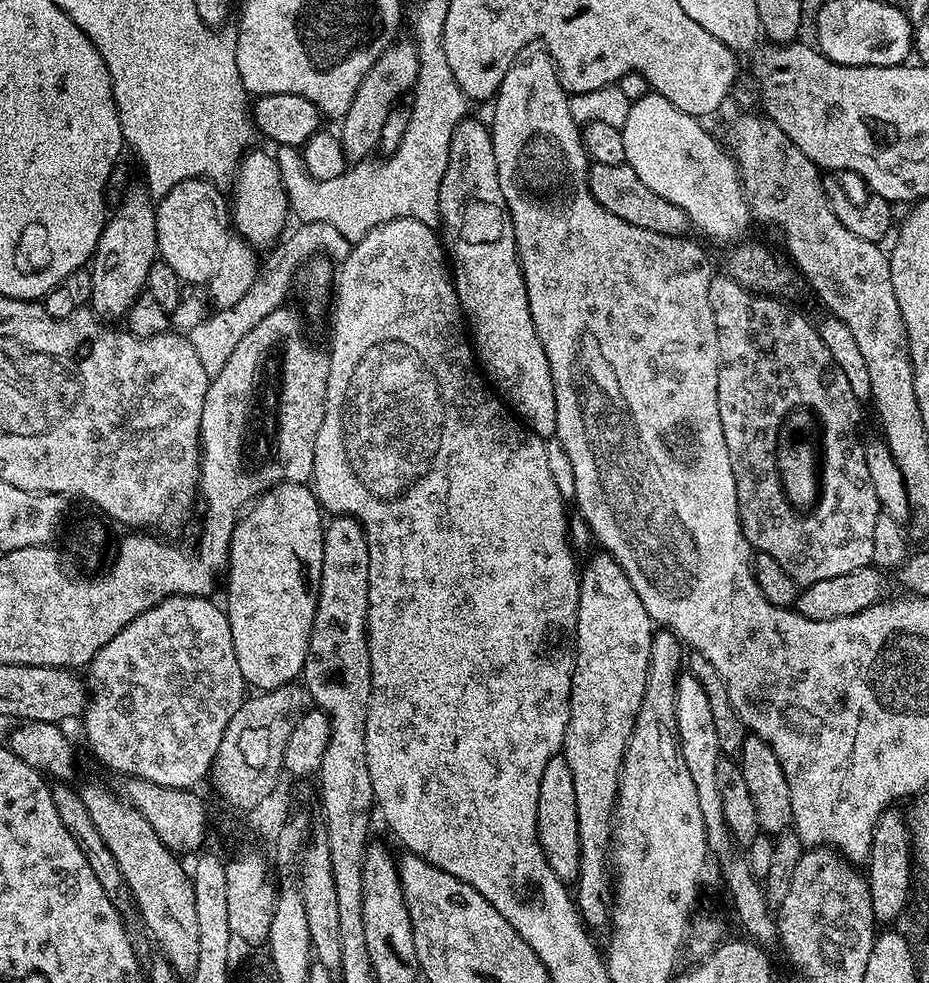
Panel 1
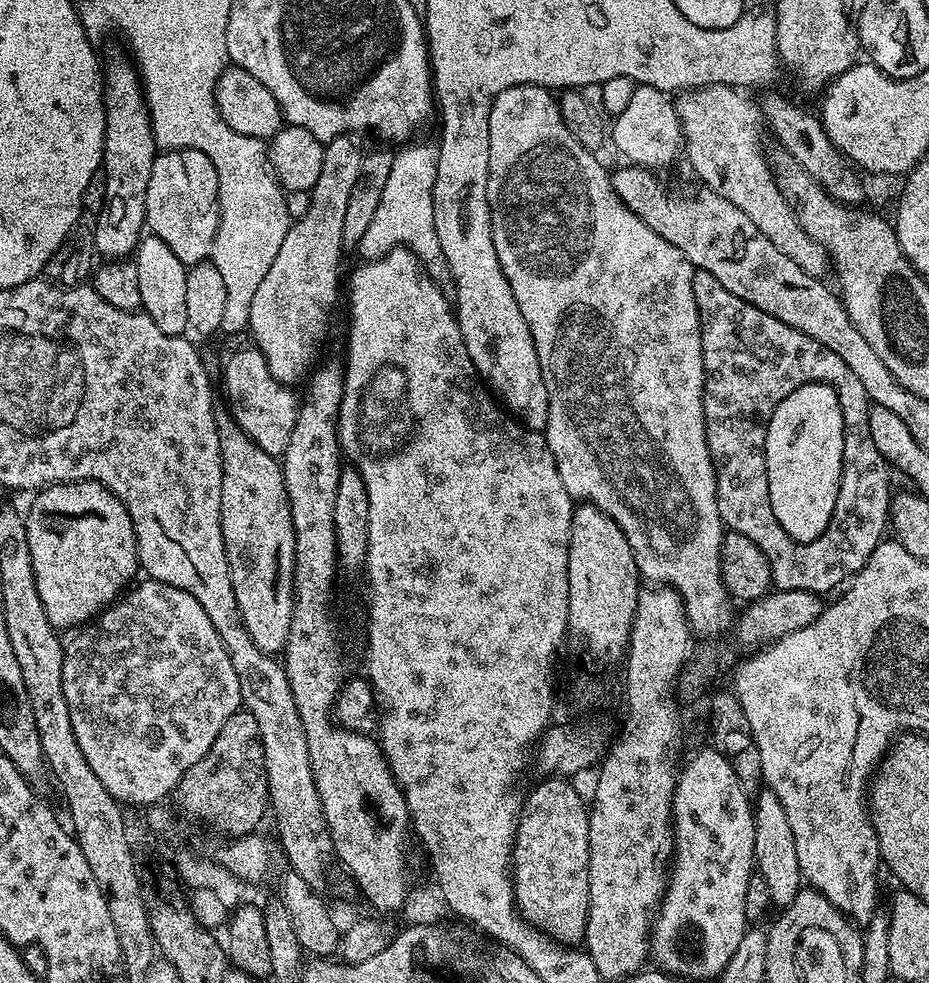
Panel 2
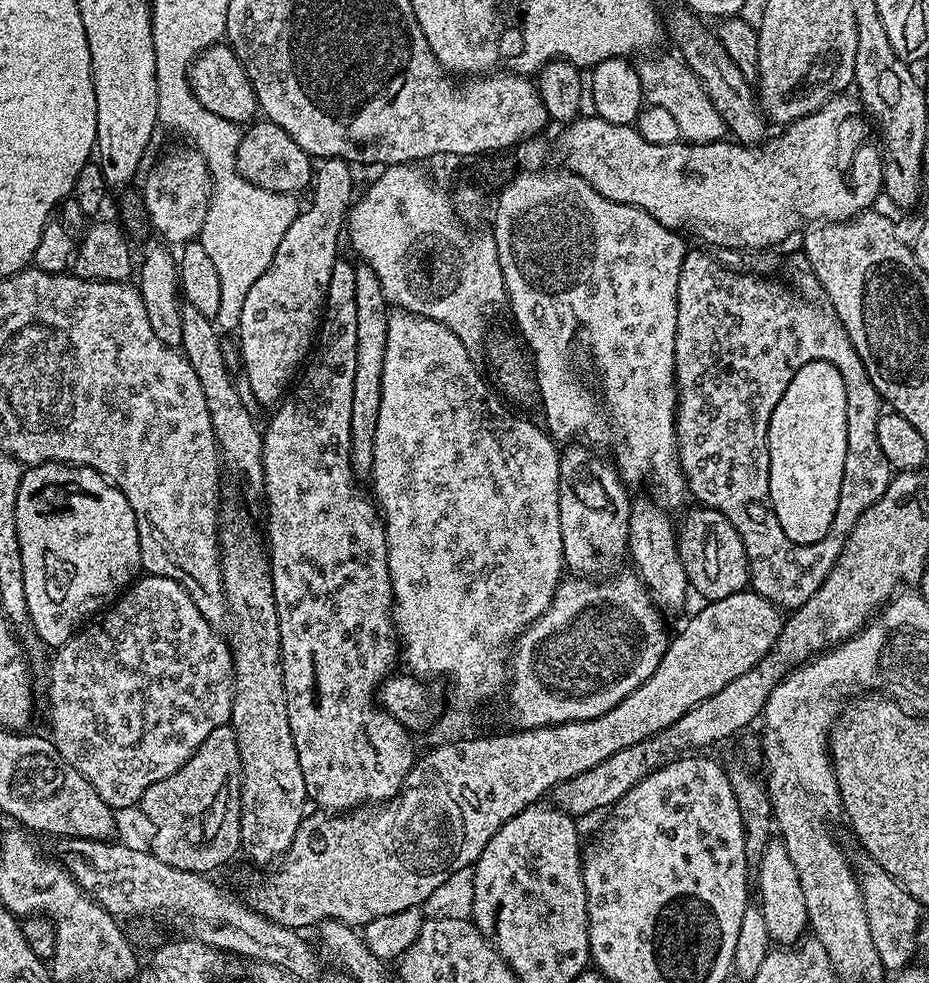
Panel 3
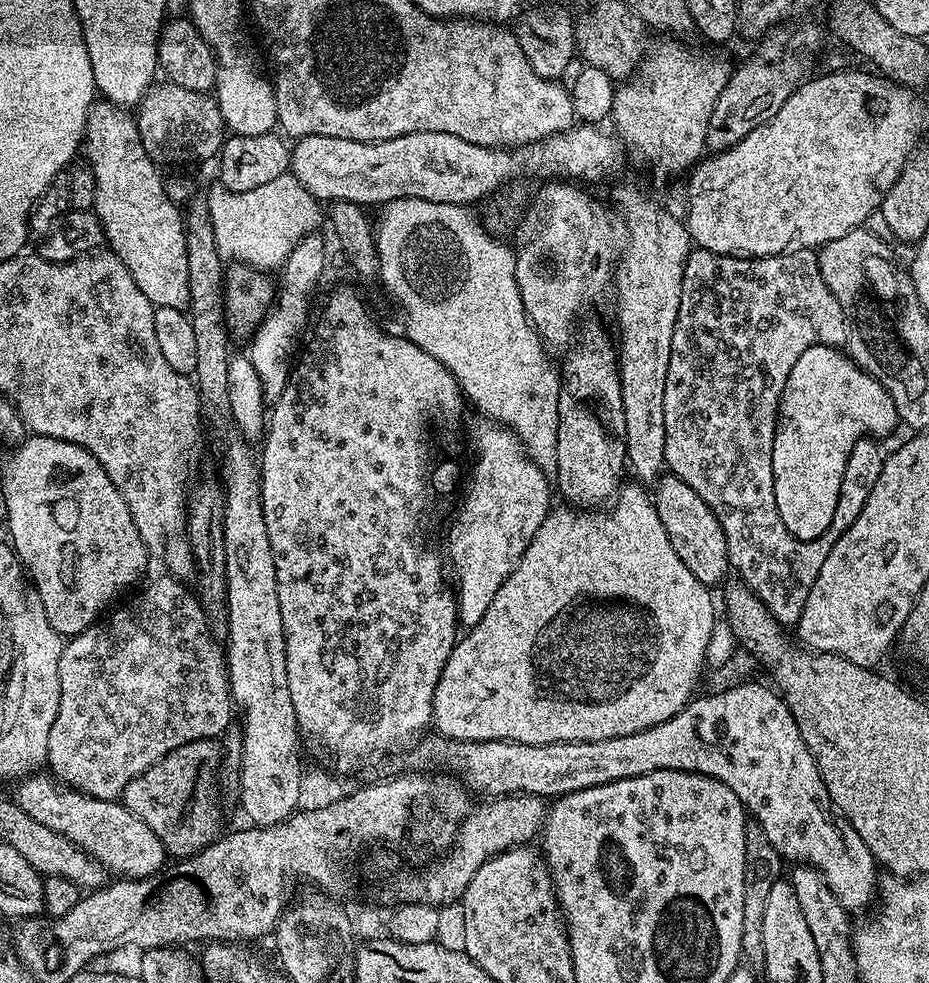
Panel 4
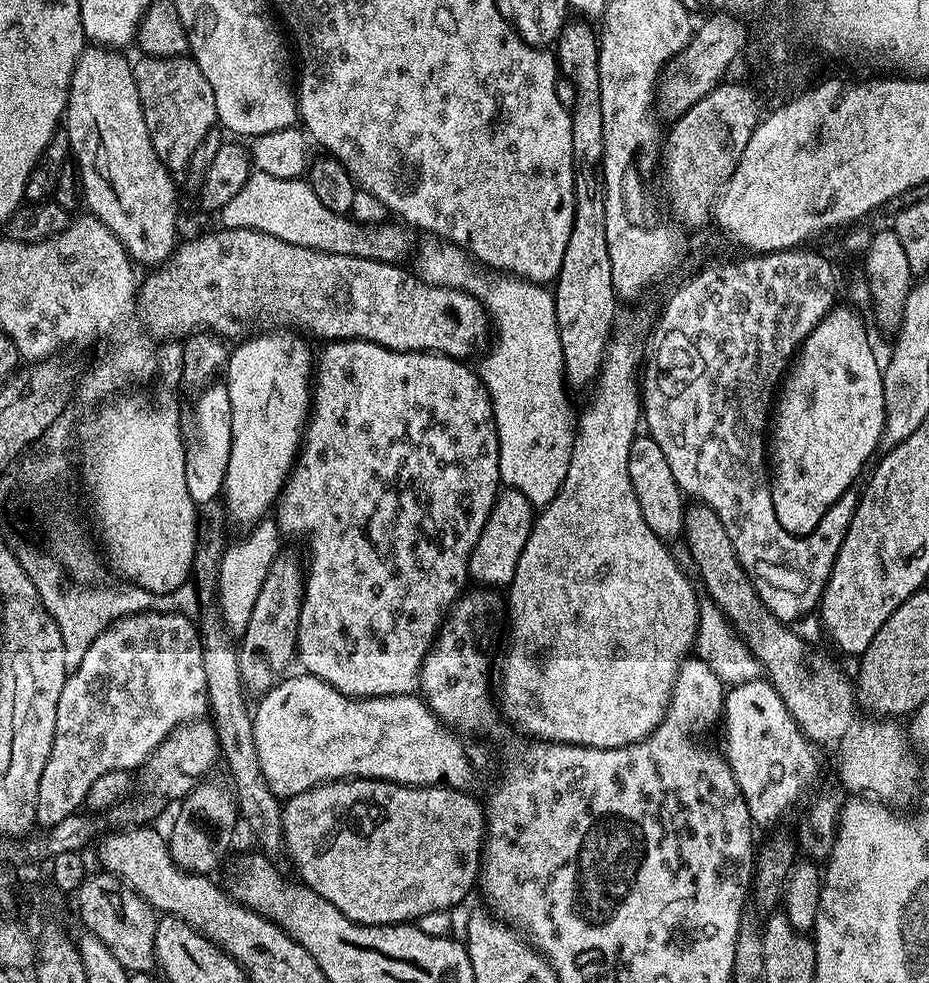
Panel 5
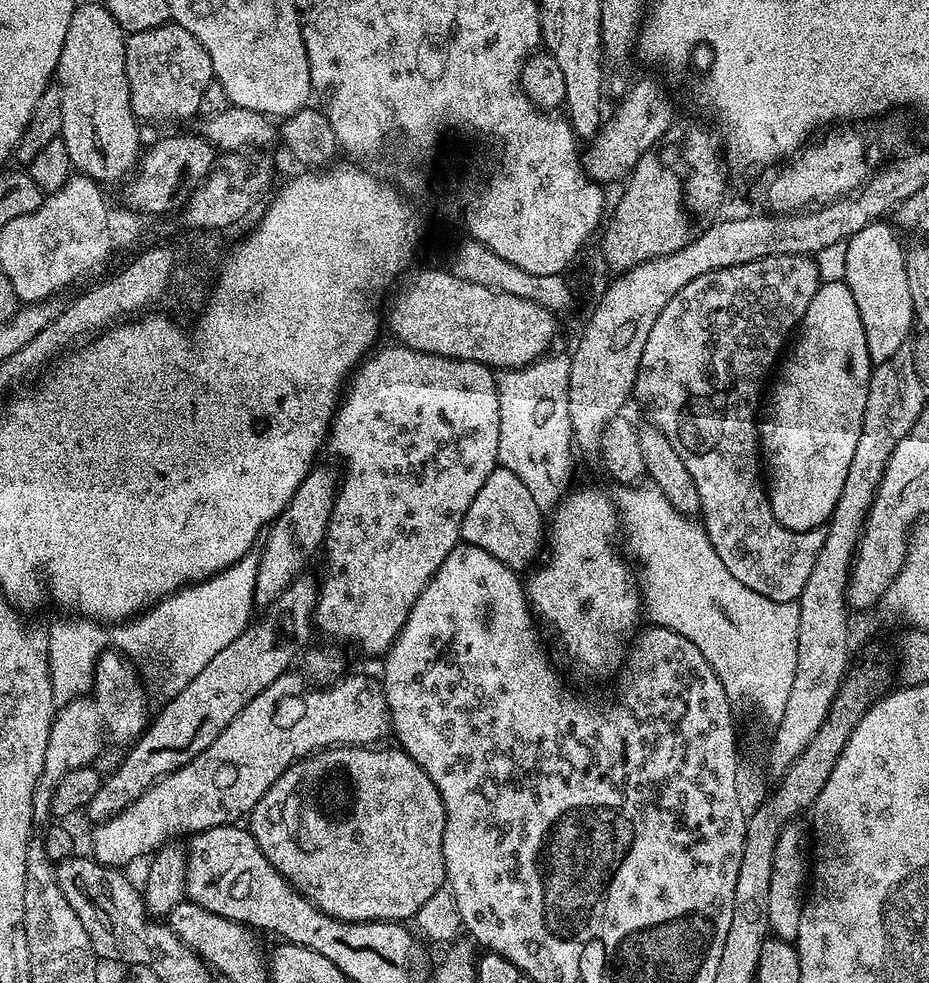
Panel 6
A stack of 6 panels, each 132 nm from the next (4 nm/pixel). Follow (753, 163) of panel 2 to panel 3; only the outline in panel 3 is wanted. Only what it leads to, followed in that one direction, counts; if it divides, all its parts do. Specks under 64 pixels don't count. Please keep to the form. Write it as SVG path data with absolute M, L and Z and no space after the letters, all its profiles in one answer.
M675 55L655 56L641 59L636 68L641 80L643 103L661 108L676 123L681 141L690 144L714 144L723 141L726 136L724 119L718 114L718 110L714 110L710 98L706 98L706 90L701 86L700 79L684 64L683 59Z

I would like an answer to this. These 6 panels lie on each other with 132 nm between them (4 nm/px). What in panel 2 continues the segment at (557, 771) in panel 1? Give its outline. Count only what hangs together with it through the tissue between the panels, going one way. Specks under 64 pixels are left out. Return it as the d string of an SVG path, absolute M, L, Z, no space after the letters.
M549 775L529 796L523 801L520 814L516 822L516 840L512 844L512 893L516 895L516 910L521 920L524 920L536 928L539 932L552 937L558 944L565 946L576 946L584 939L586 922L588 921L588 907L590 906L590 822L588 821L588 808L586 800L576 793L576 788L572 785L573 781L568 778L561 778Z

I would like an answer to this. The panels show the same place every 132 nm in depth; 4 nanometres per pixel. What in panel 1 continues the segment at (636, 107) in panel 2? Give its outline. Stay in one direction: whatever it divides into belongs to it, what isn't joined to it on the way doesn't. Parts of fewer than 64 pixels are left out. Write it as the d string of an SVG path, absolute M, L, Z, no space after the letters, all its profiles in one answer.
M649 91L647 95L631 101L629 106L622 129L626 142L626 162L634 174L642 178L645 186L650 186L650 190L658 194L658 198L666 198L666 202L674 202L674 206L681 208L688 215L688 223L693 229L697 228L720 244L731 245L743 237L740 235L747 230L750 221L744 188L740 185L740 170L731 155L725 149L723 152L719 142L700 124L703 123L697 117L678 110L678 106L666 102L666 98L659 96L656 91Z

